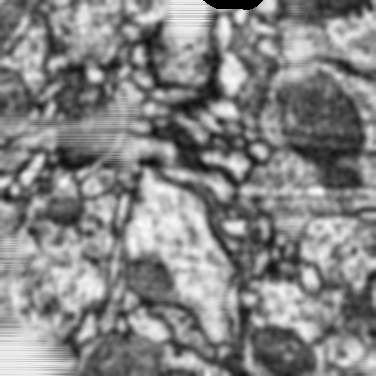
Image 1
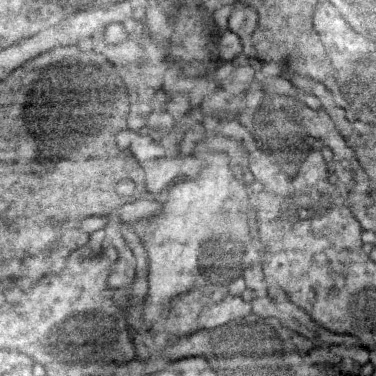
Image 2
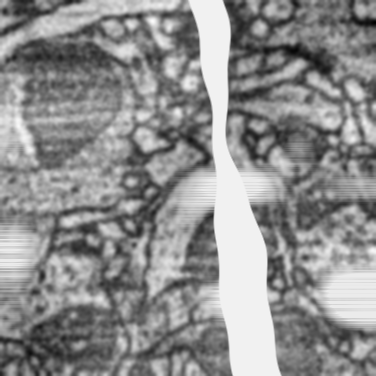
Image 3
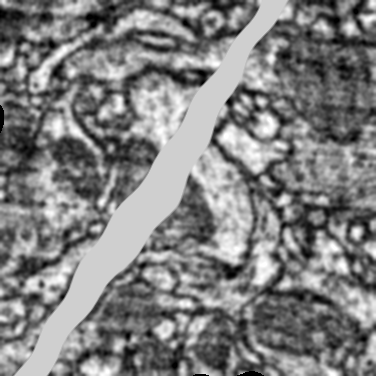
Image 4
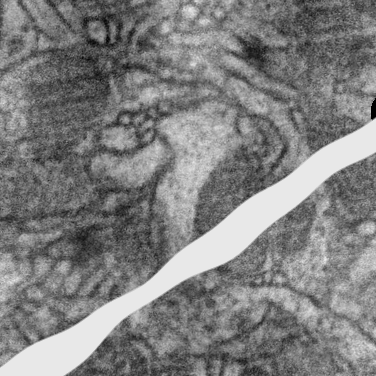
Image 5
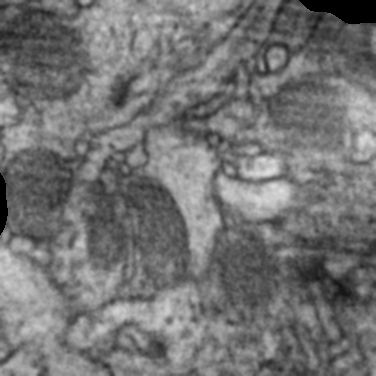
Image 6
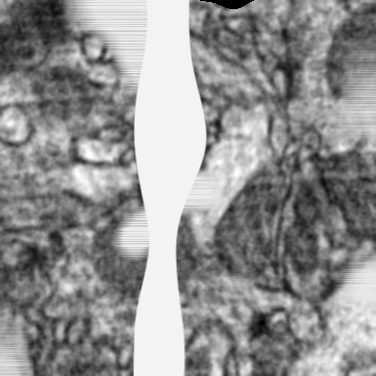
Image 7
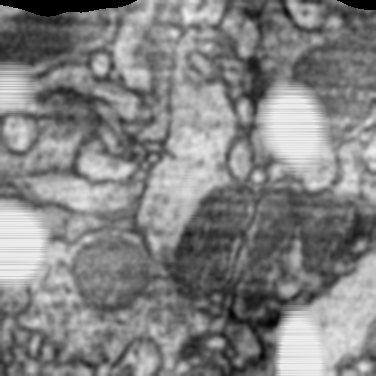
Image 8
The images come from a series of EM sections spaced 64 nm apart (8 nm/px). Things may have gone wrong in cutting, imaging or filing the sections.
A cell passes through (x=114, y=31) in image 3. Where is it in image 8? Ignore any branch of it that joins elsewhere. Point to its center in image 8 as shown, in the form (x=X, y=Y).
(x=101, y=62)

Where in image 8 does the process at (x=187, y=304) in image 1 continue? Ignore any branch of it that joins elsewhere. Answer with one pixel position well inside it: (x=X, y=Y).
(x=194, y=215)

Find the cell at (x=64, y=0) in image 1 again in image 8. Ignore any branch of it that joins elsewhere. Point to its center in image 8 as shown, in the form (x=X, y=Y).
(x=310, y=16)

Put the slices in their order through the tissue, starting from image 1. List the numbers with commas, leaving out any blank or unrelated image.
1, 2, 3, 4, 5, 6, 7, 8

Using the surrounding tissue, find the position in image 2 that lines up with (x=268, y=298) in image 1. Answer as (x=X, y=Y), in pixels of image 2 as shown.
(x=102, y=280)

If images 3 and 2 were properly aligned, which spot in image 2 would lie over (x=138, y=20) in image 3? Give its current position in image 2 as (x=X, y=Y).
(x=140, y=24)

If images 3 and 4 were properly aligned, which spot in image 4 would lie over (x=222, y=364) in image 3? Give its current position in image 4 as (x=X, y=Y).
(x=137, y=329)

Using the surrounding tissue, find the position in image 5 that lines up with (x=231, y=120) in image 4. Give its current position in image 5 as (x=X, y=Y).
(x=158, y=136)

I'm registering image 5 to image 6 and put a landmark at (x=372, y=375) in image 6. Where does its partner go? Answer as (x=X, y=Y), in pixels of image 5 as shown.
(x=10, y=323)

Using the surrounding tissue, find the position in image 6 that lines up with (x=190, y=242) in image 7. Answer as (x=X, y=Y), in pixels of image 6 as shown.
(x=208, y=252)

